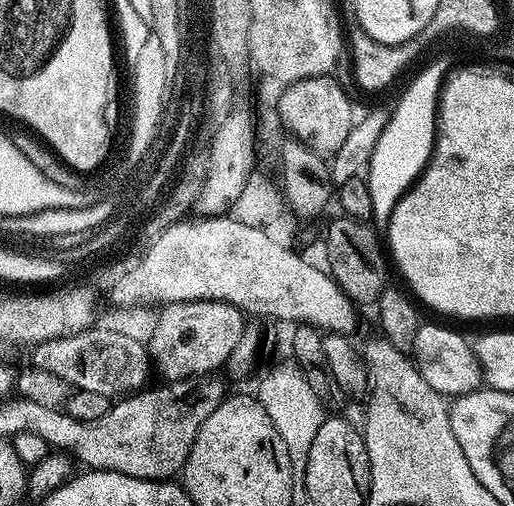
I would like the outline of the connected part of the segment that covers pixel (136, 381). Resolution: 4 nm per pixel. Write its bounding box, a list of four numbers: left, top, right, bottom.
[31,325,152,399]

